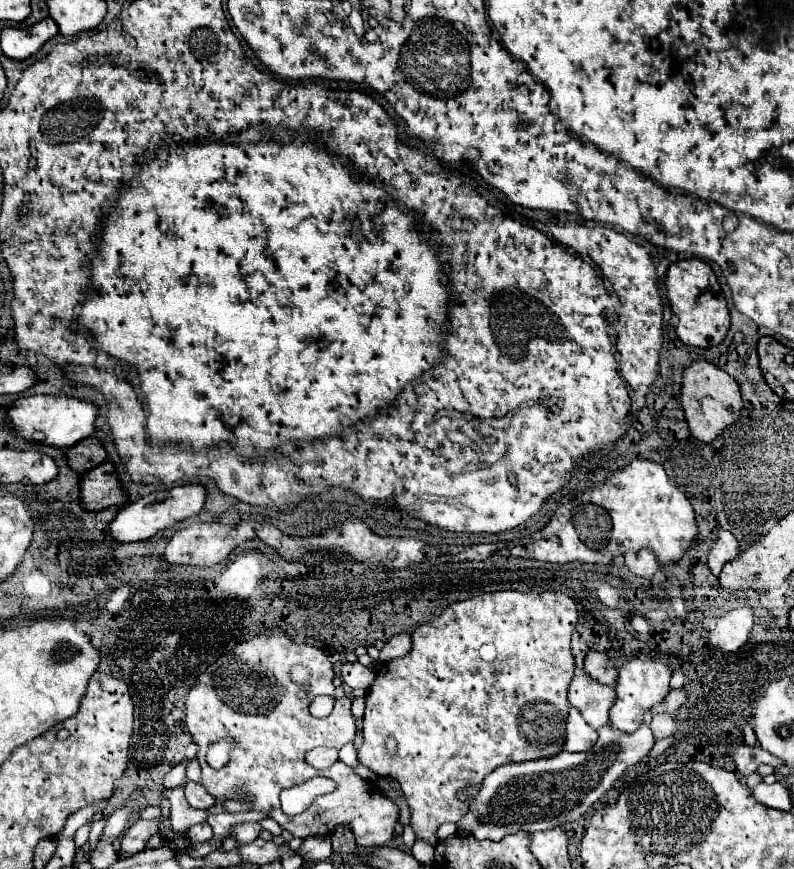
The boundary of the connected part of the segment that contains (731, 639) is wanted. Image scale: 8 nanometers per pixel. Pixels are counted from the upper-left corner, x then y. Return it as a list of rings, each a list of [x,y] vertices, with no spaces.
[[[734,608],[714,622],[710,630],[710,644],[722,652],[738,652],[752,630],[754,616],[750,608]]]

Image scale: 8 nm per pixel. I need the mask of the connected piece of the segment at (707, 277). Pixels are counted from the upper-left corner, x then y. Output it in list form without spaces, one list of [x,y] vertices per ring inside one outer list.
[[[698,258],[674,262],[666,276],[666,288],[668,288],[670,306],[678,316],[676,332],[684,344],[696,348],[710,348],[710,346],[718,346],[726,338],[730,328],[730,312],[722,288],[718,284],[718,278],[706,262]]]

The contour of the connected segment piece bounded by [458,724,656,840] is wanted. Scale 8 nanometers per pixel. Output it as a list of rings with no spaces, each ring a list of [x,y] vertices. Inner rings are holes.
[[[646,724],[632,736],[624,736],[614,728],[600,728],[600,738],[588,752],[560,752],[552,758],[504,764],[488,774],[468,814],[458,822],[458,834],[470,834],[478,840],[500,840],[512,832],[548,830],[564,822],[578,820],[592,804],[612,788],[622,772],[638,764],[654,746],[654,736]]]

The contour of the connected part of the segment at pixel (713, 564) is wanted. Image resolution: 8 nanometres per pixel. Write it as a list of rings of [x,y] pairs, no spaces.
[[[720,530],[720,536],[718,536],[718,540],[716,540],[716,544],[712,546],[710,556],[708,556],[708,566],[710,566],[710,570],[712,570],[716,576],[720,576],[724,564],[726,564],[726,562],[732,562],[736,556],[738,556],[738,542],[736,542],[736,538],[734,538],[730,532]]]

